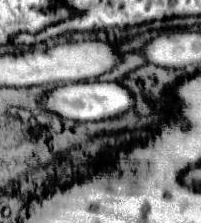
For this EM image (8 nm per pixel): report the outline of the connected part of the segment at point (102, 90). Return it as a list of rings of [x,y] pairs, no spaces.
[[[77,82],[77,84],[65,84],[49,90],[43,98],[43,108],[71,120],[79,122],[93,122],[103,118],[115,118],[119,114],[129,112],[135,106],[135,94],[119,84],[119,82]]]

